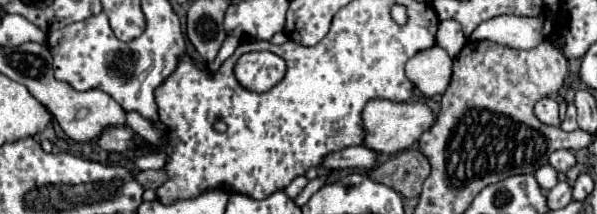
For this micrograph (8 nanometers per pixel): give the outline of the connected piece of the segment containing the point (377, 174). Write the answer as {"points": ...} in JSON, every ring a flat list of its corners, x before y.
{"points":[[407,149,397,153,393,159,375,167,369,177,377,183,383,183,405,197,417,197,421,185,427,179,431,165,419,149]]}

